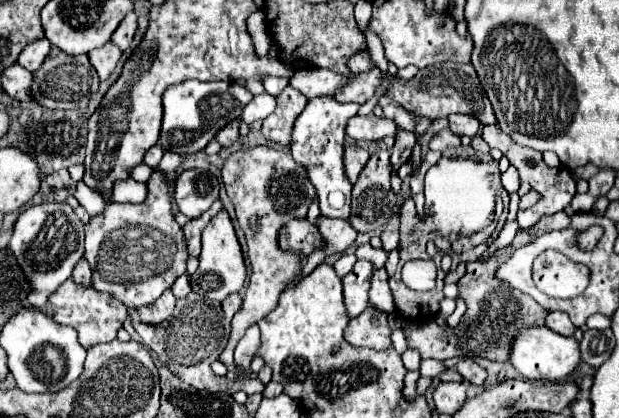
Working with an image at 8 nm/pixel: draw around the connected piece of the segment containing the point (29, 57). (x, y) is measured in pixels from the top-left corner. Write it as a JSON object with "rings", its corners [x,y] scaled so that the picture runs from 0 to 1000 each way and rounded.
{"rings":[[[63,93],[63,98],[57,98],[37,117],[27,151],[37,156],[44,170],[57,175],[60,165],[66,165],[73,136],[79,132],[79,117],[82,117],[82,103],[76,93]]]}

